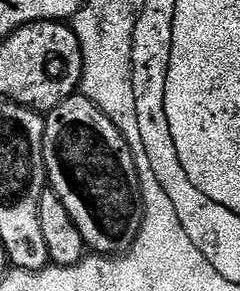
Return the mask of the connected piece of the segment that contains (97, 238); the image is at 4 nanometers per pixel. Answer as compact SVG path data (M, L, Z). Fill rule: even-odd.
M83 94L66 98L44 121L44 165L48 171L51 191L62 198L66 214L74 218L78 234L82 234L85 245L93 253L113 258L125 253L138 238L144 221L144 205L140 199L140 176L136 173L136 159L126 138L102 114L95 102Z

